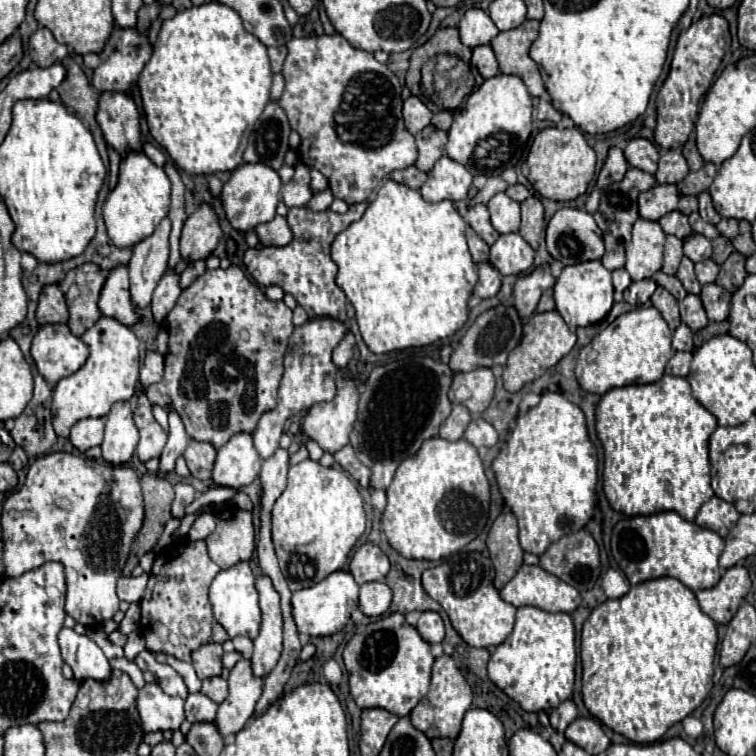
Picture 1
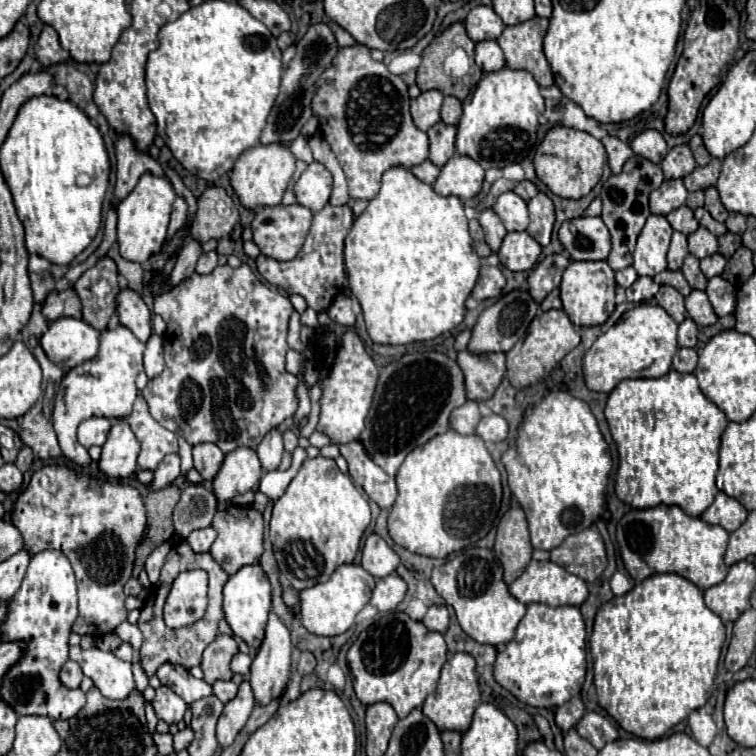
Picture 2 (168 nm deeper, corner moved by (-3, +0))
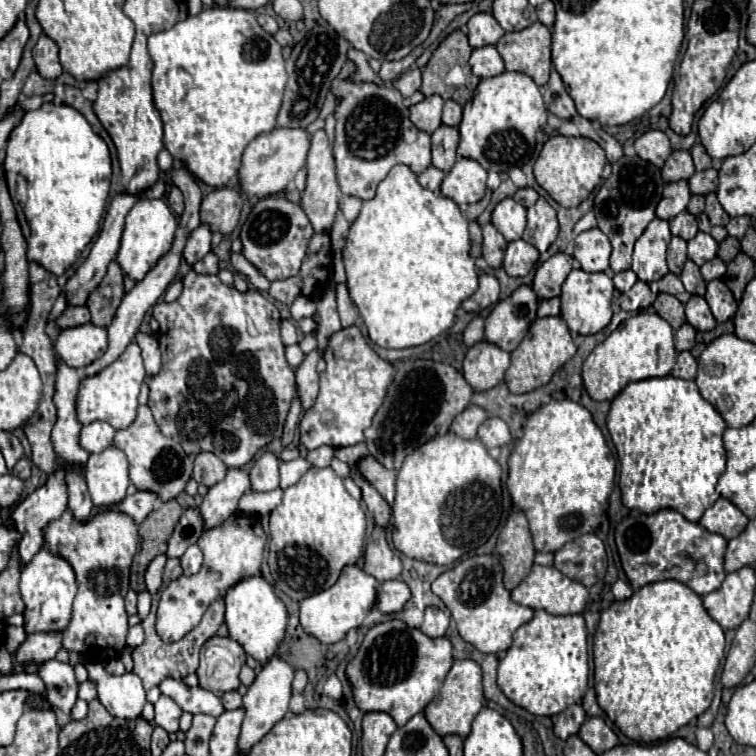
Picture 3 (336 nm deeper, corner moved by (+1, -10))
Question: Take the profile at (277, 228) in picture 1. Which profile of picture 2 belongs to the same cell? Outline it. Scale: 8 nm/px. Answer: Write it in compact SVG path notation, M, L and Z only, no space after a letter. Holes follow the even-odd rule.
M293 203L293 205L275 205L275 207L259 207L259 211L255 213L253 217L253 223L251 223L251 229L253 229L253 243L261 249L263 255L271 257L271 259L277 259L277 261L291 261L297 257L305 237L307 237L307 231L311 227L311 217L313 213L299 205L299 203Z

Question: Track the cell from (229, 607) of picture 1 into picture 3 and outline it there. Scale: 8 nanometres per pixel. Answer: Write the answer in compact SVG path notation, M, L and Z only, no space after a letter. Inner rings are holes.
M247 577L231 587L225 595L225 625L229 629L229 637L235 639L247 655L259 663L265 663L277 653L279 641L283 639L287 611L283 601L273 593L273 587L263 577Z

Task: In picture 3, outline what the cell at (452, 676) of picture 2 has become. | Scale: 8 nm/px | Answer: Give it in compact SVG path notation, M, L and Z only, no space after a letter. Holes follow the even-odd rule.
M463 659L463 661L453 661L451 671L447 673L443 687L439 691L439 695L425 707L425 717L429 721L429 725L441 735L459 735L459 737L467 737L471 731L471 721L473 717L481 711L483 707L483 685L481 685L481 667L471 661L471 659Z

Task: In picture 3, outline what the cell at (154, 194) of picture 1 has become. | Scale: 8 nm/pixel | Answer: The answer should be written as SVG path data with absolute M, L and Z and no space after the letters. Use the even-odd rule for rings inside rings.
M141 197L125 219L125 229L121 237L119 255L117 255L117 263L121 265L123 273L133 281L141 281L145 273L159 261L159 257L169 251L175 229L177 229L177 217L173 215L173 211L163 199Z

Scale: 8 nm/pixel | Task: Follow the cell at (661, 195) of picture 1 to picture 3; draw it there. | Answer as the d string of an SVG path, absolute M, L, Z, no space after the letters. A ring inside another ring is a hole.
M679 181L679 183L669 183L665 185L663 189L663 197L655 209L655 215L659 219L673 219L675 215L683 213L687 203L689 203L689 197L691 197L691 191L687 187L687 181Z

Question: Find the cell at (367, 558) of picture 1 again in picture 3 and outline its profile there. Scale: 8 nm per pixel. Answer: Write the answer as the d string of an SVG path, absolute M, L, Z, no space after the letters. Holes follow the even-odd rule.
M375 527L367 539L363 571L375 577L379 583L397 579L401 575L401 559L389 549L383 527Z

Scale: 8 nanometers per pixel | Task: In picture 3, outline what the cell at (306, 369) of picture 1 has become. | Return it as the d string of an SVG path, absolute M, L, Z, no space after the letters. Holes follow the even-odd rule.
M265 451L251 467L251 487L253 491L273 491L279 487L279 459Z

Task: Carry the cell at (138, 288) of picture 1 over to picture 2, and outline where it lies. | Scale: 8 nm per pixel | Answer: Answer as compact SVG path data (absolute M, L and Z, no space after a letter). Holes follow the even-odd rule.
M177 197L175 199L175 203L173 203L173 213L171 213L171 223L169 223L169 237L167 239L171 239L173 235L175 235L175 231L185 223L185 219L187 219L187 203L185 203L185 199L183 197Z

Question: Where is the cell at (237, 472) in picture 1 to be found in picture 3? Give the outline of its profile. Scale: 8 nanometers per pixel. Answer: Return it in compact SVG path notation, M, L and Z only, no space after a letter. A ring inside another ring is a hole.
M227 469L227 475L217 485L209 487L199 511L205 521L205 529L211 529L237 511L239 499L251 489L249 473L243 469Z

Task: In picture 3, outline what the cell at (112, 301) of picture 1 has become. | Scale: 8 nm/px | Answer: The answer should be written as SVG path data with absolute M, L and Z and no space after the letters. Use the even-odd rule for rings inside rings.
M135 333L135 343L141 347L141 357L143 357L143 365L147 371L147 379L151 379L153 375L159 373L161 367L161 353L159 353L159 345L157 339L149 333Z

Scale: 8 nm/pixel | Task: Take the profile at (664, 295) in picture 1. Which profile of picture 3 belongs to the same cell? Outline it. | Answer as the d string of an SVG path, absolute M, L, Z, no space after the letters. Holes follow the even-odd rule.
M659 293L655 303L653 303L653 309L673 327L673 329L679 329L683 323L685 323L685 313L683 313L683 303L669 295L669 293Z

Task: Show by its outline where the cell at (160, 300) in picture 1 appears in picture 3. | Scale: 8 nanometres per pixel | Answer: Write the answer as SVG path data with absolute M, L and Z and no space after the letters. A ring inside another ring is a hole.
M199 225L191 233L191 237L185 245L185 251L183 251L183 257L185 257L187 265L195 265L199 259L203 259L211 251L209 245L211 245L211 231L209 231L207 225Z

